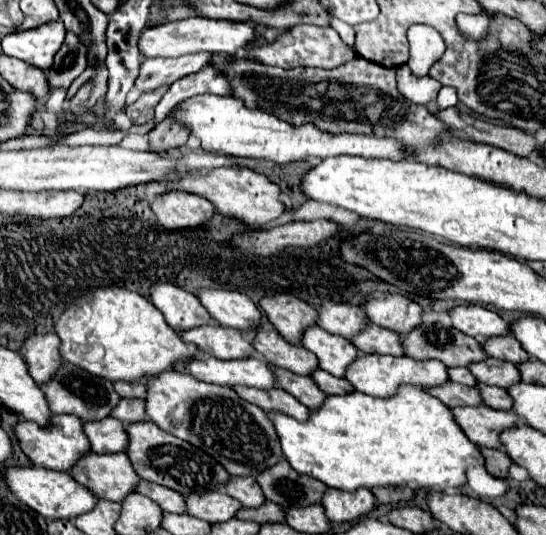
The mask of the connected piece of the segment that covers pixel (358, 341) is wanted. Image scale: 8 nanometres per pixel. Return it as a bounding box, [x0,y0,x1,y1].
[352,324,404,356]

